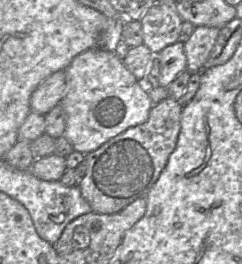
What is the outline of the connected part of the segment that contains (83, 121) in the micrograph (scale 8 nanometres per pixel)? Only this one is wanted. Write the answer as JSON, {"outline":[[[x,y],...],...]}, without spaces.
{"outline":[[[93,47],[77,55],[64,70],[66,94],[60,101],[65,112],[65,138],[84,155],[98,149],[132,126],[147,121],[153,106],[149,94],[114,52]]]}

